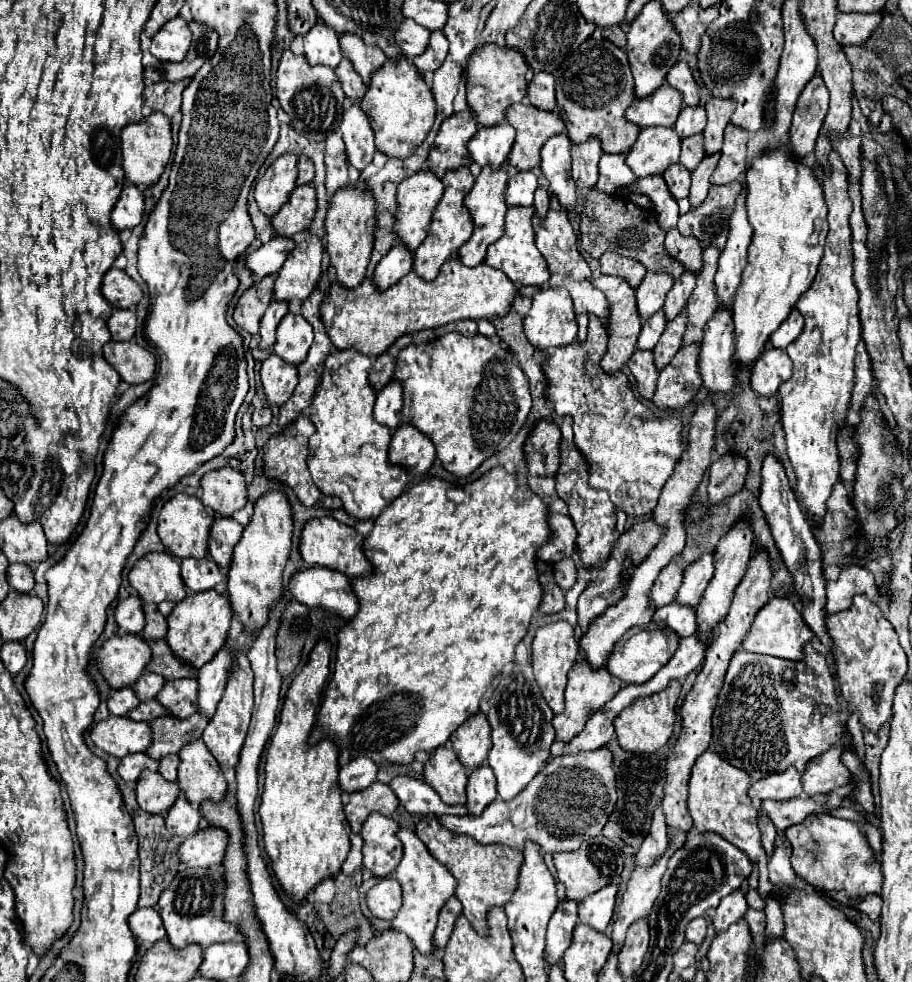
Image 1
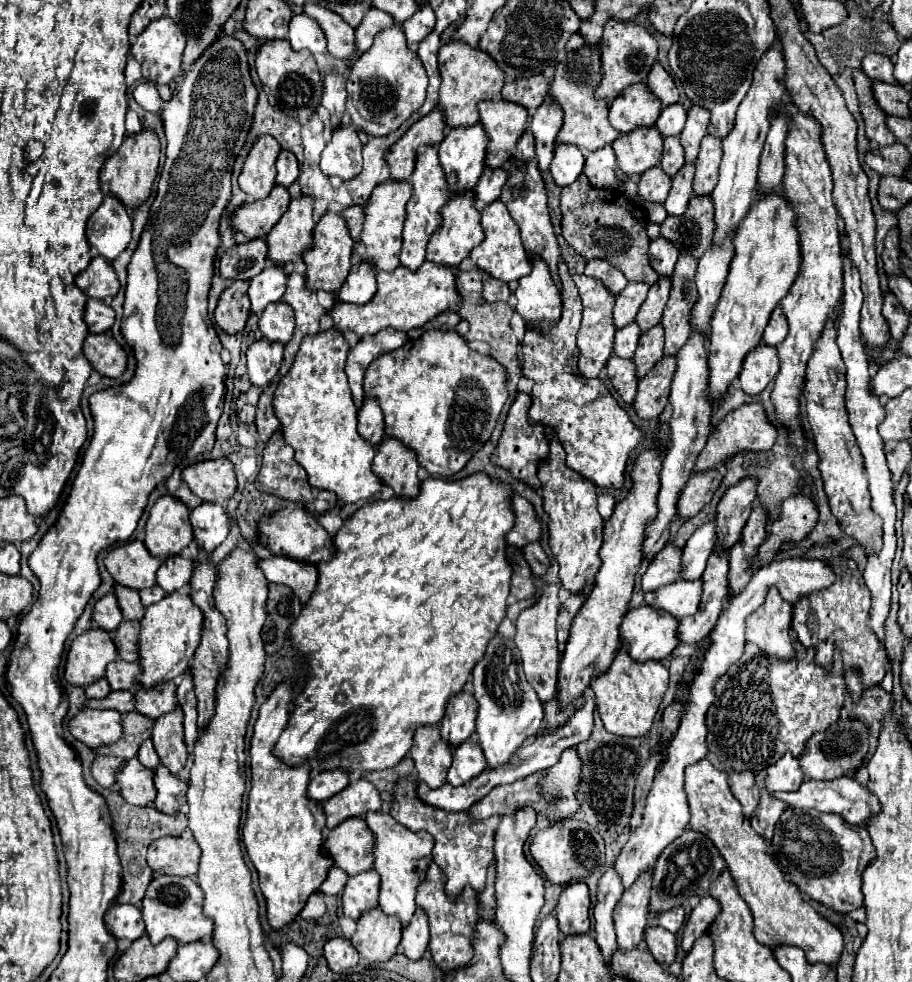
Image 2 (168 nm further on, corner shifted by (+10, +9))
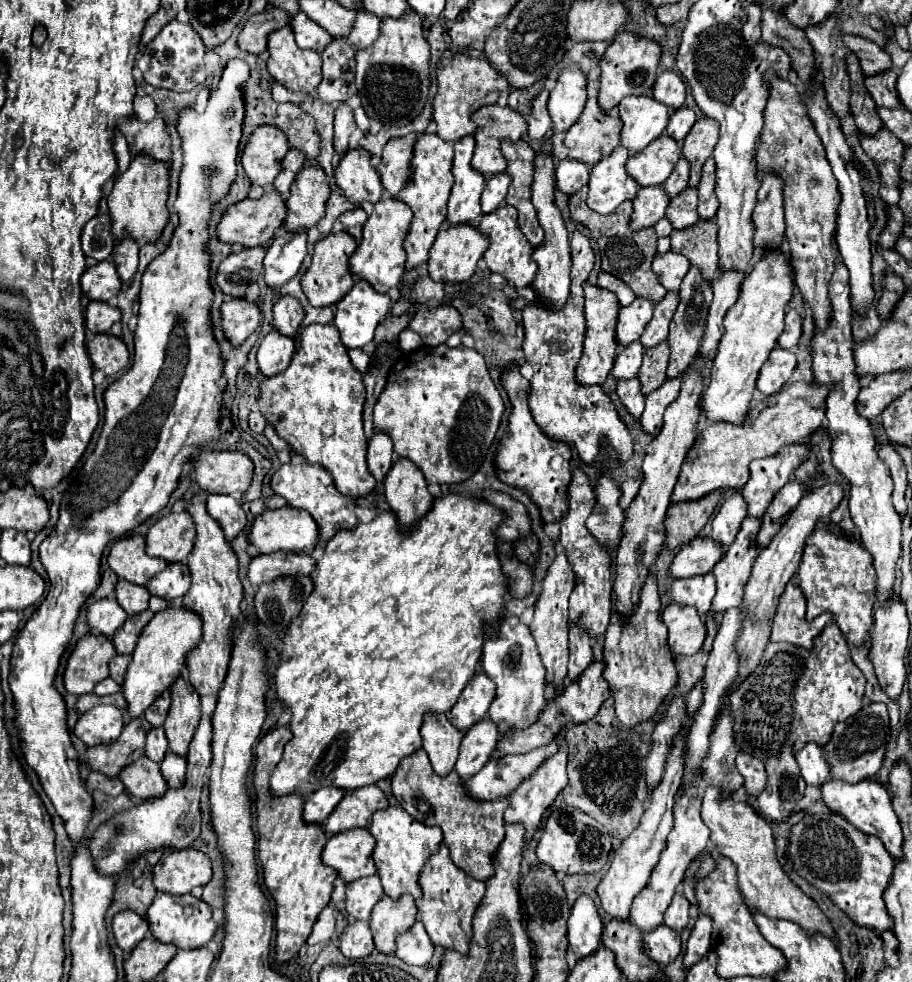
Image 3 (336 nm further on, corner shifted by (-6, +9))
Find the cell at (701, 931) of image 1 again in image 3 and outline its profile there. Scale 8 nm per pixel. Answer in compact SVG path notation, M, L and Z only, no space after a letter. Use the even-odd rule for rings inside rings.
M676 892L664 914L664 924L676 932L682 932L684 926L688 924L688 910L690 910L690 902L682 892Z

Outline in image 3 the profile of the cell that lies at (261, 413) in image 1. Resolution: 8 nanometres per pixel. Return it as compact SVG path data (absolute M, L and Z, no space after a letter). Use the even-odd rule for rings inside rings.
M252 410L250 416L248 416L248 426L250 426L252 432L262 434L264 428L266 428L266 420L264 420L264 416L262 416L258 410Z

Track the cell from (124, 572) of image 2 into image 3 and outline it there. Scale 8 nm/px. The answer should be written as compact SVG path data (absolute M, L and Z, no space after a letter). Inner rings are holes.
M132 534L114 542L108 552L108 566L118 578L130 580L132 584L146 584L154 574L166 568L166 562L146 554L146 542L140 534Z

